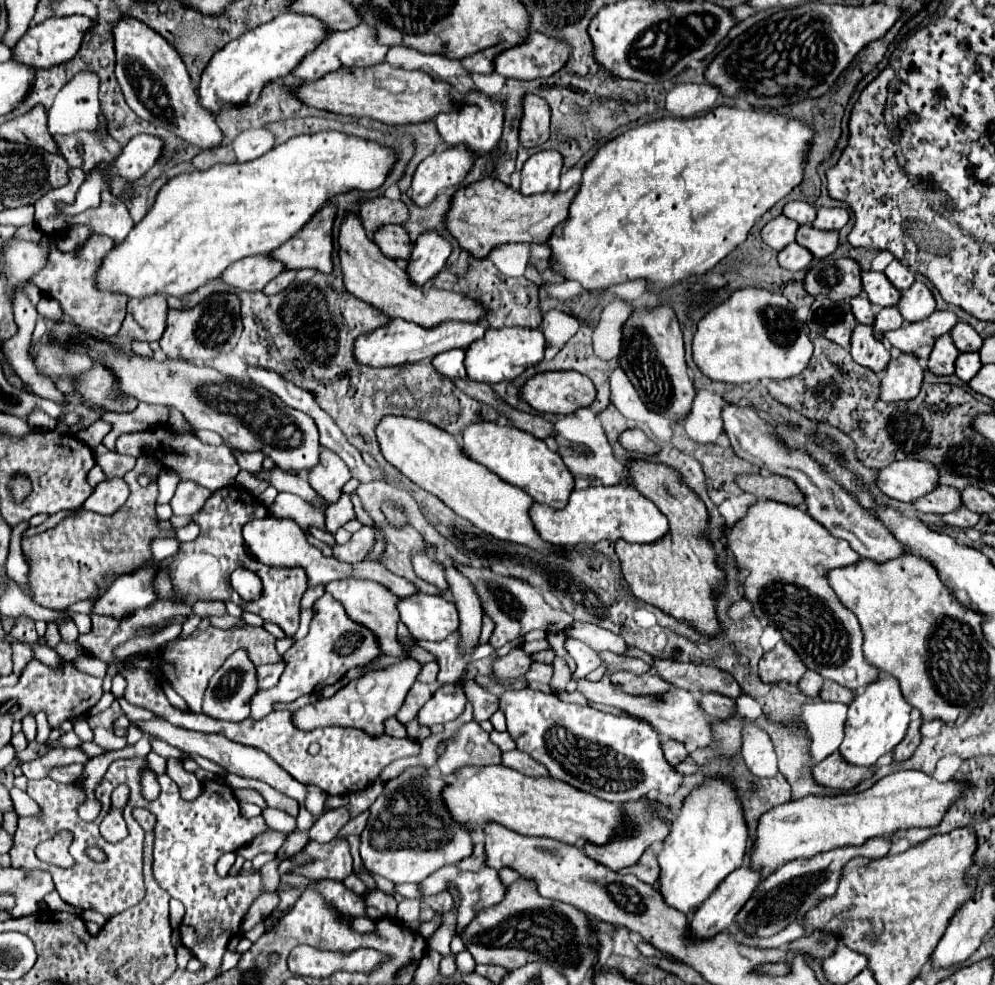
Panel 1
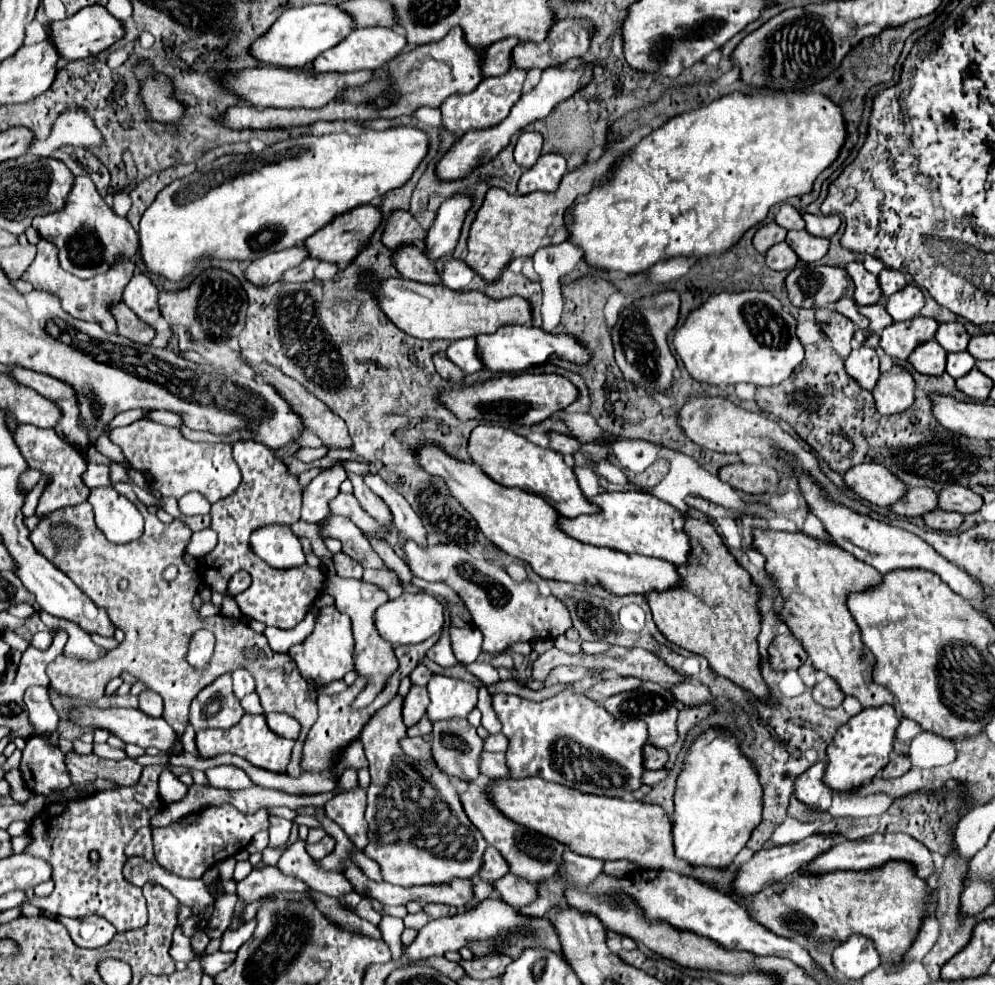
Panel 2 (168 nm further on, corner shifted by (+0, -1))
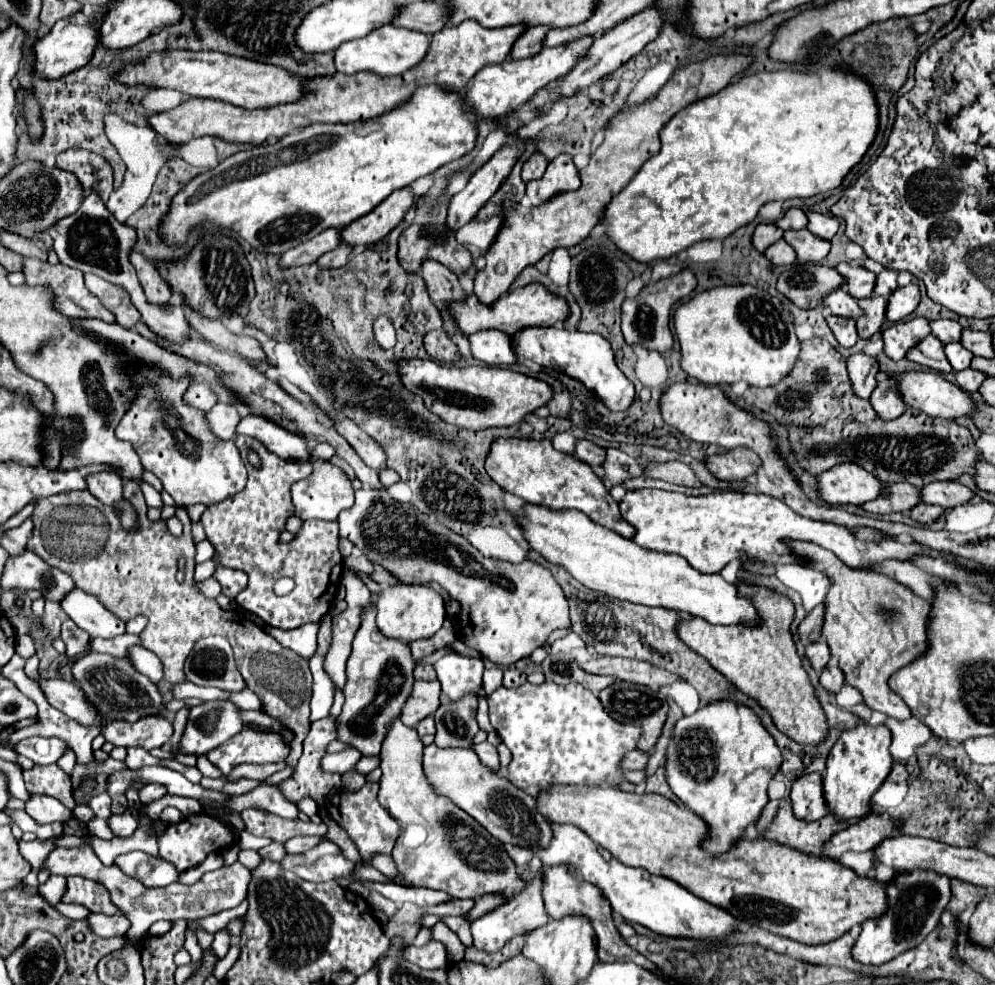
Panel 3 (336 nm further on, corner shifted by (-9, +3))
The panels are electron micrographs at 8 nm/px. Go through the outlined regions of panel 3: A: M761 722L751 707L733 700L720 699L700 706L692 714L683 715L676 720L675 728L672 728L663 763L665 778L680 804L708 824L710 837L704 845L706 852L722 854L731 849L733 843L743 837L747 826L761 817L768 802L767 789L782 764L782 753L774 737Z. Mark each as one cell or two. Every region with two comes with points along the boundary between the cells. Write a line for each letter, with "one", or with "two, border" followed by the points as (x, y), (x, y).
A: one

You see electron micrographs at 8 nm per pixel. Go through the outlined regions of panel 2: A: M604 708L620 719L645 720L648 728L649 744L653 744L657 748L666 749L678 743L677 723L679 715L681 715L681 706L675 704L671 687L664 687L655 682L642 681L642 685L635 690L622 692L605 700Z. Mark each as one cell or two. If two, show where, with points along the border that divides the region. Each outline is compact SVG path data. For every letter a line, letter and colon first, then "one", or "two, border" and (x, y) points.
A: one

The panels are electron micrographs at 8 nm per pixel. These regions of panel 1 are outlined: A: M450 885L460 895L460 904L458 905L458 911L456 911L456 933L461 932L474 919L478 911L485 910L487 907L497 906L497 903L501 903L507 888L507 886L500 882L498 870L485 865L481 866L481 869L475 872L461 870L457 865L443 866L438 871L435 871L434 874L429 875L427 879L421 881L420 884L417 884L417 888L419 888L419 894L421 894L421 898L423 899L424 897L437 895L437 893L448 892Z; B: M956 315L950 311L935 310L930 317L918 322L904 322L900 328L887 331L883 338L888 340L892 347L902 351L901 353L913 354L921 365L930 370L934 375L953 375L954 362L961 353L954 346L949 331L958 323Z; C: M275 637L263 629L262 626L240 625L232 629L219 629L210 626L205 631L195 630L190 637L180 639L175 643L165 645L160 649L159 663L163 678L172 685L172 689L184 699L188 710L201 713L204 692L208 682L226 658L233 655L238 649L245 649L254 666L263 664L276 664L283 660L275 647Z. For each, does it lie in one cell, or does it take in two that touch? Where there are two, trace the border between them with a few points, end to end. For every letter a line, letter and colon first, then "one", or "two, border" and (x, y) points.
A: one
B: two, border (948, 334), (942, 334), (933, 343), (926, 359), (926, 366)
C: one

